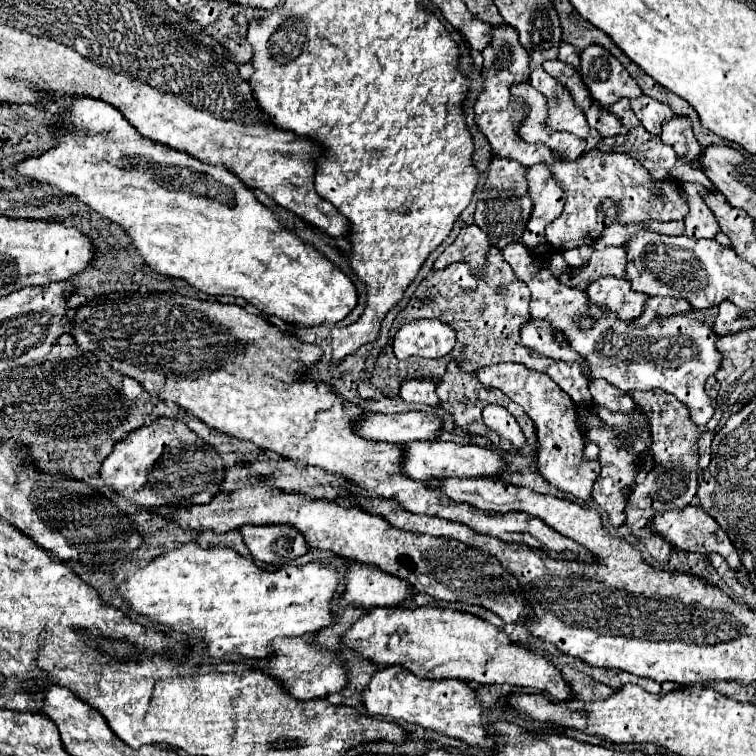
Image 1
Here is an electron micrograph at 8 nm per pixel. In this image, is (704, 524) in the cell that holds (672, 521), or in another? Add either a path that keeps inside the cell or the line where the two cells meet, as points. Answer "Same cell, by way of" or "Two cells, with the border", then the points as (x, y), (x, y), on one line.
Same cell, by way of (688, 526)

